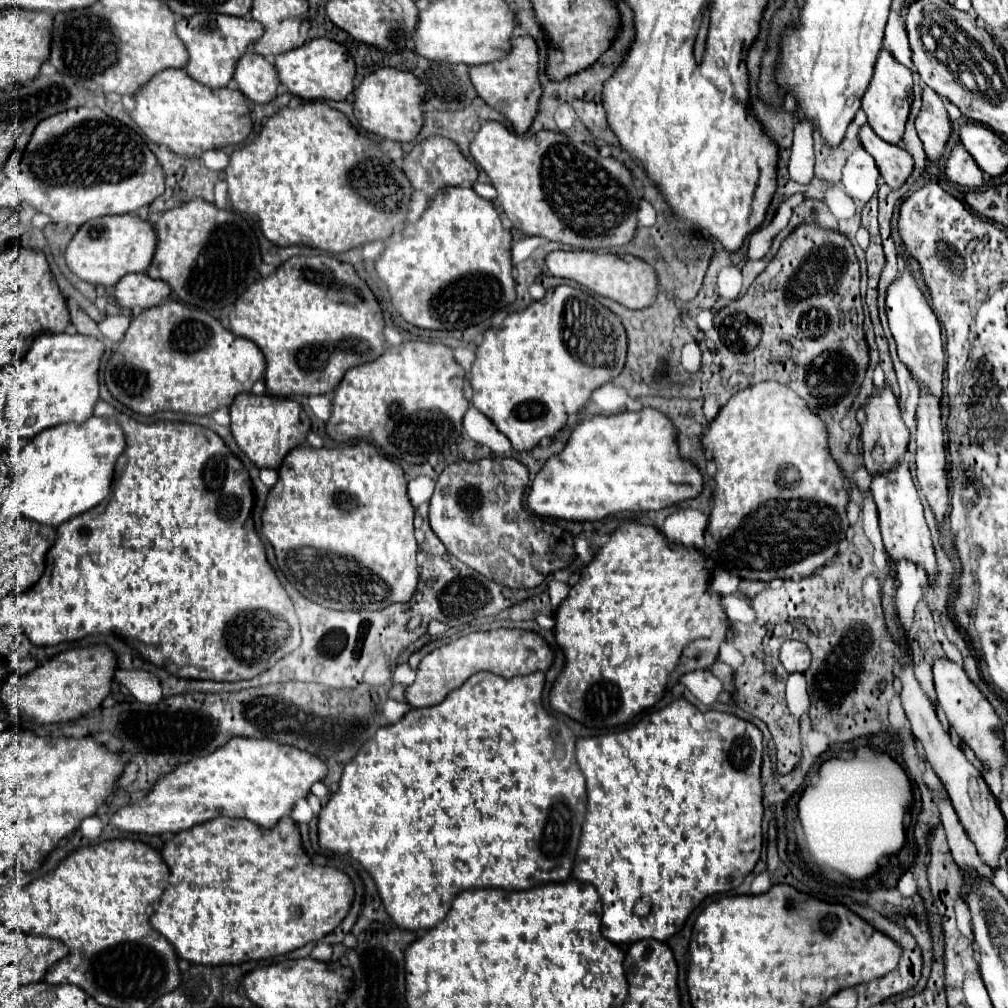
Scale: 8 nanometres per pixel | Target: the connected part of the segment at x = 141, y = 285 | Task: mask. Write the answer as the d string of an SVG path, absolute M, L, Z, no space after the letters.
M127 274L119 280L115 288L115 298L123 308L135 308L141 306L153 308L161 302L165 302L171 296L171 288L163 280L153 280L147 274Z

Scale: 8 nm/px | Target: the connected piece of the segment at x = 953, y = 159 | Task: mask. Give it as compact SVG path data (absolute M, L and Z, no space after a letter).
M959 144L951 150L951 156L947 160L945 172L949 180L953 180L959 186L965 186L969 190L977 190L985 184L981 168L975 164L975 160L965 152L965 148Z

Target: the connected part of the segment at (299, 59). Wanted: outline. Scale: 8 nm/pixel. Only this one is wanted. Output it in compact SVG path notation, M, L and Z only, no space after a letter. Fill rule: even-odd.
M315 38L301 48L289 50L275 58L275 66L279 70L281 84L299 94L303 100L345 100L353 92L355 80L355 60L349 56L347 48L329 40L329 38Z

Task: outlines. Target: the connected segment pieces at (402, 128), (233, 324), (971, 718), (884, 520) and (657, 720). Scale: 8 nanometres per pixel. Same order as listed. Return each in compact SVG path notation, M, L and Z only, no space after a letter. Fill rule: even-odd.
M381 68L369 74L359 88L355 88L355 118L367 132L397 140L397 142L411 142L421 134L423 128L423 110L421 104L425 102L425 84L415 78L411 72L401 72L395 68Z
M293 256L281 264L271 276L259 278L229 312L229 330L241 338L255 342L267 360L267 390L275 396L311 396L329 394L353 366L375 360L383 354L387 342L383 336L385 320L379 300L361 280L355 268L339 262L335 256Z
M951 660L935 662L933 680L935 680L939 706L943 708L955 734L973 750L973 754L977 756L979 762L983 762L991 770L1003 772L1007 766L1007 754L1003 750L1003 724L1001 724L997 712L993 710L993 706L987 702L987 698L975 688L975 684L971 684L965 670Z
M901 462L895 472L889 472L887 476L875 476L871 482L871 492L873 500L879 510L879 524L881 524L881 534L883 534L883 544L891 560L909 560L915 566L923 568L931 580L937 578L937 558L933 552L931 536L927 522L923 518L923 506L919 492L911 480L907 462Z
M679 698L667 704L665 708L651 712L643 716L635 726L626 727L622 730L614 730L598 736L589 736L577 740L577 762L581 766L581 772L587 780L587 818L583 824L581 844L577 850L575 866L573 866L573 878L589 882L597 886L599 896L603 900L603 918L601 918L601 930L603 936L615 944L633 944L637 940L655 938L655 940L667 940L673 934L677 934L683 928L683 922L689 918L689 914L707 898L713 894L729 892L737 888L747 874L755 868L755 864L761 858L761 846L763 846L763 788L761 788L761 762L763 762L763 734L761 730L727 712L699 712L691 702ZM639 898L647 898L653 902L653 910L647 918L637 918L633 912L633 906Z

